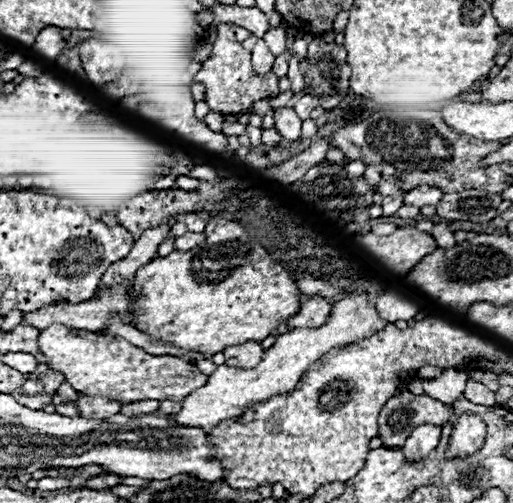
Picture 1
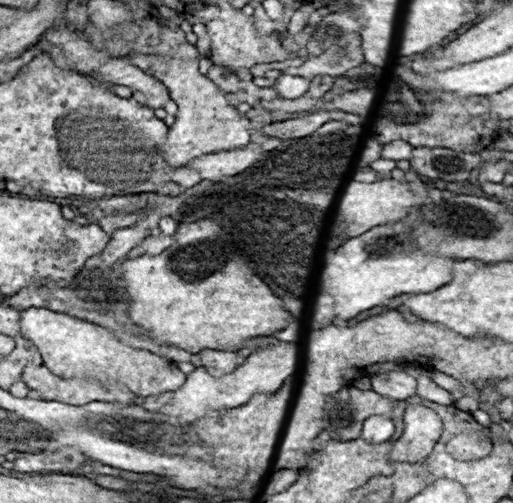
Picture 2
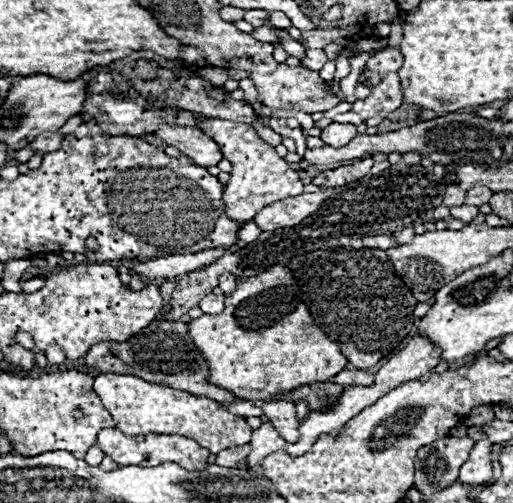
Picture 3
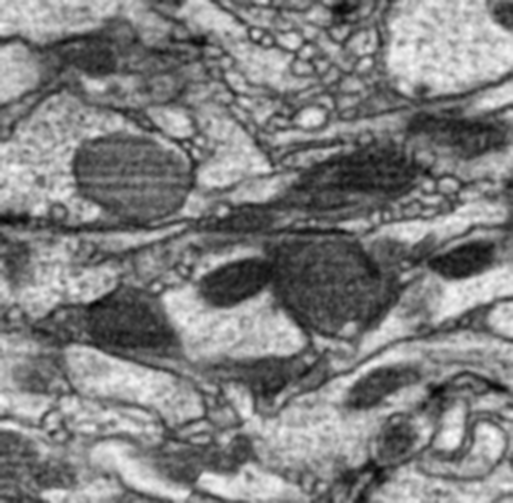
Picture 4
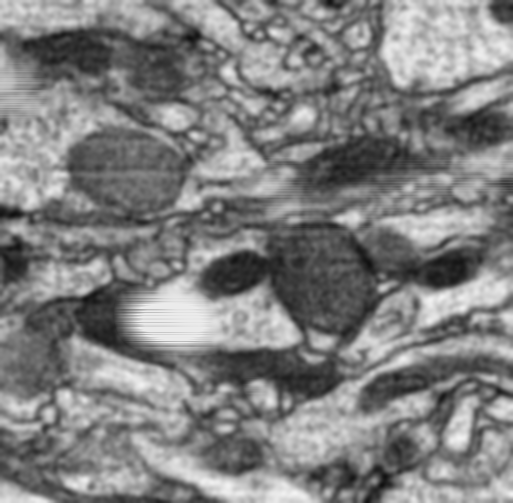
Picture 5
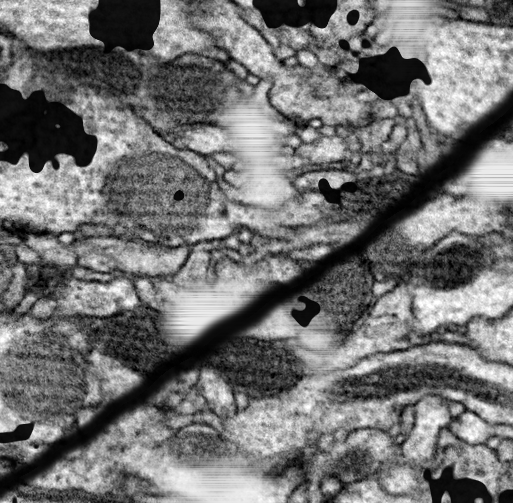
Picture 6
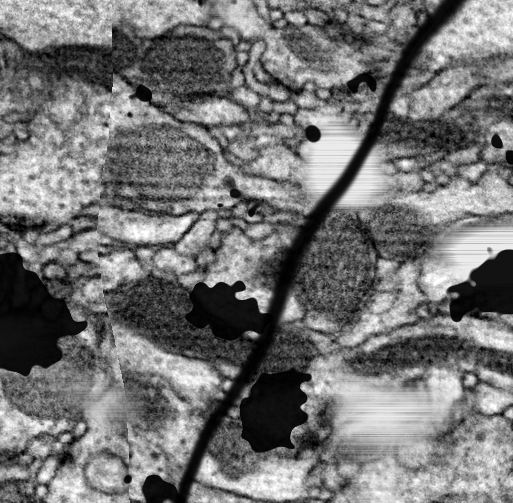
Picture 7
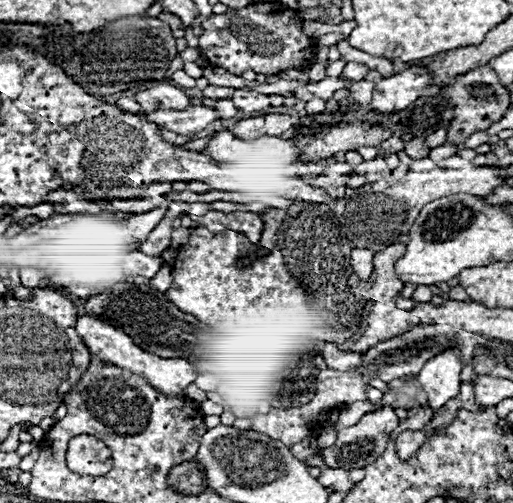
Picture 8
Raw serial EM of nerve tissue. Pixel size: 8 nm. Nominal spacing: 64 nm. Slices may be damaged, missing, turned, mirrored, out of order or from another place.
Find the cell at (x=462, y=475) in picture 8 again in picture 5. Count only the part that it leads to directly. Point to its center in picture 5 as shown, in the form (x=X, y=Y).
(x=406, y=502)

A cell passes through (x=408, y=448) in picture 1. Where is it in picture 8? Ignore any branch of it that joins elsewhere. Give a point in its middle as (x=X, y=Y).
(x=441, y=378)

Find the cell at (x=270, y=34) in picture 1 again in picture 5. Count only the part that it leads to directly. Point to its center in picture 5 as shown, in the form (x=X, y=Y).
(x=283, y=36)

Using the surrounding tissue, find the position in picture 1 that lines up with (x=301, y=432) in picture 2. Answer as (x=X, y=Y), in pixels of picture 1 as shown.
(x=351, y=442)

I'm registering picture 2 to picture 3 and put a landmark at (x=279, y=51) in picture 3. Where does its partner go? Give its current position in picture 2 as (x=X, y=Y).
(x=235, y=0)

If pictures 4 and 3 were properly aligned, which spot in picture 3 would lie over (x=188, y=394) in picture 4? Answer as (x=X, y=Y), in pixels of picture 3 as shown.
(x=231, y=419)

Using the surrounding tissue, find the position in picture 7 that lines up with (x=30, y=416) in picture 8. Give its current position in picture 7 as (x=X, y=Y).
(x=49, y=429)

